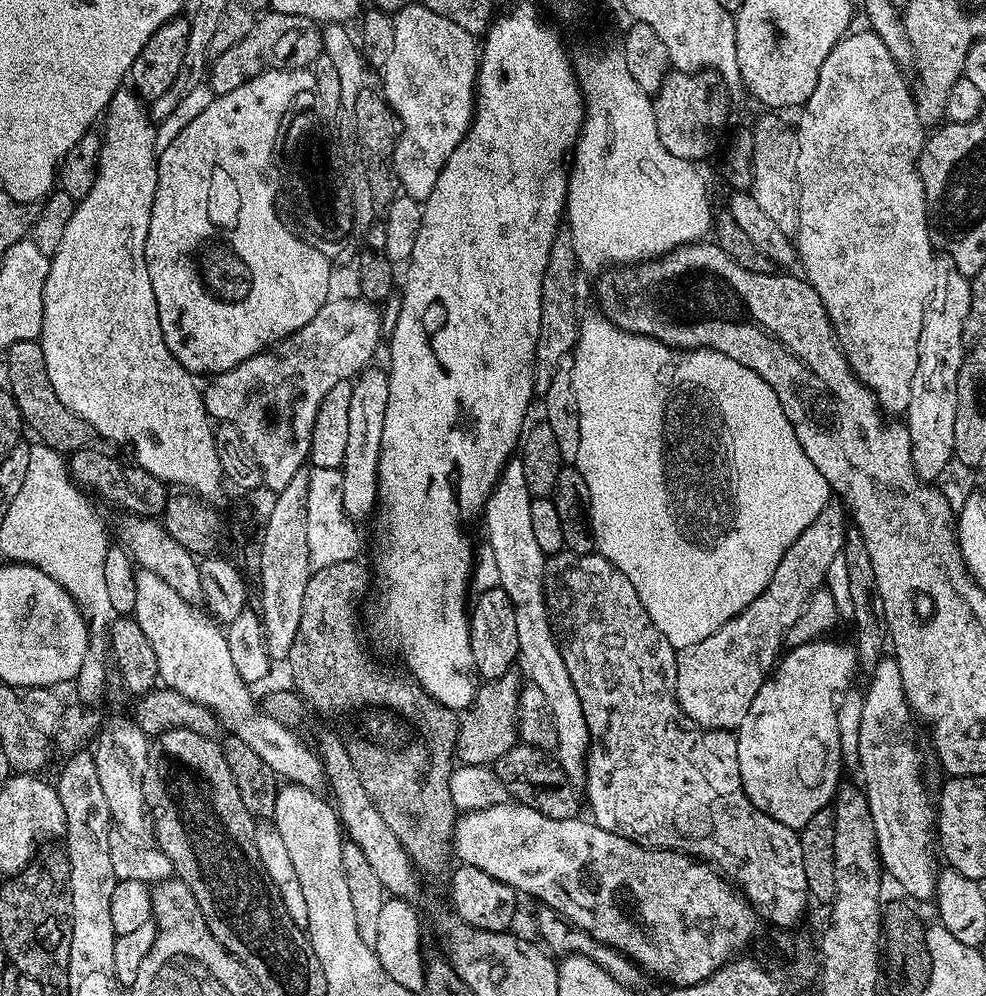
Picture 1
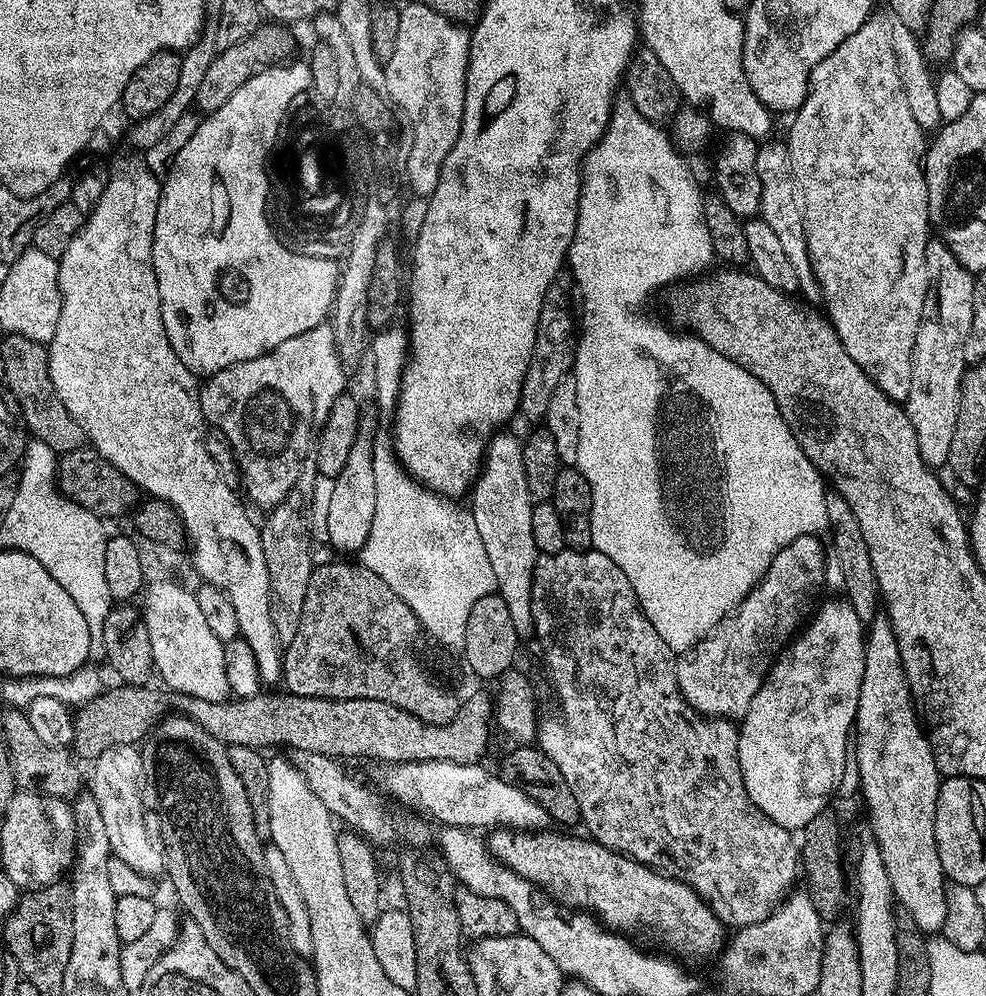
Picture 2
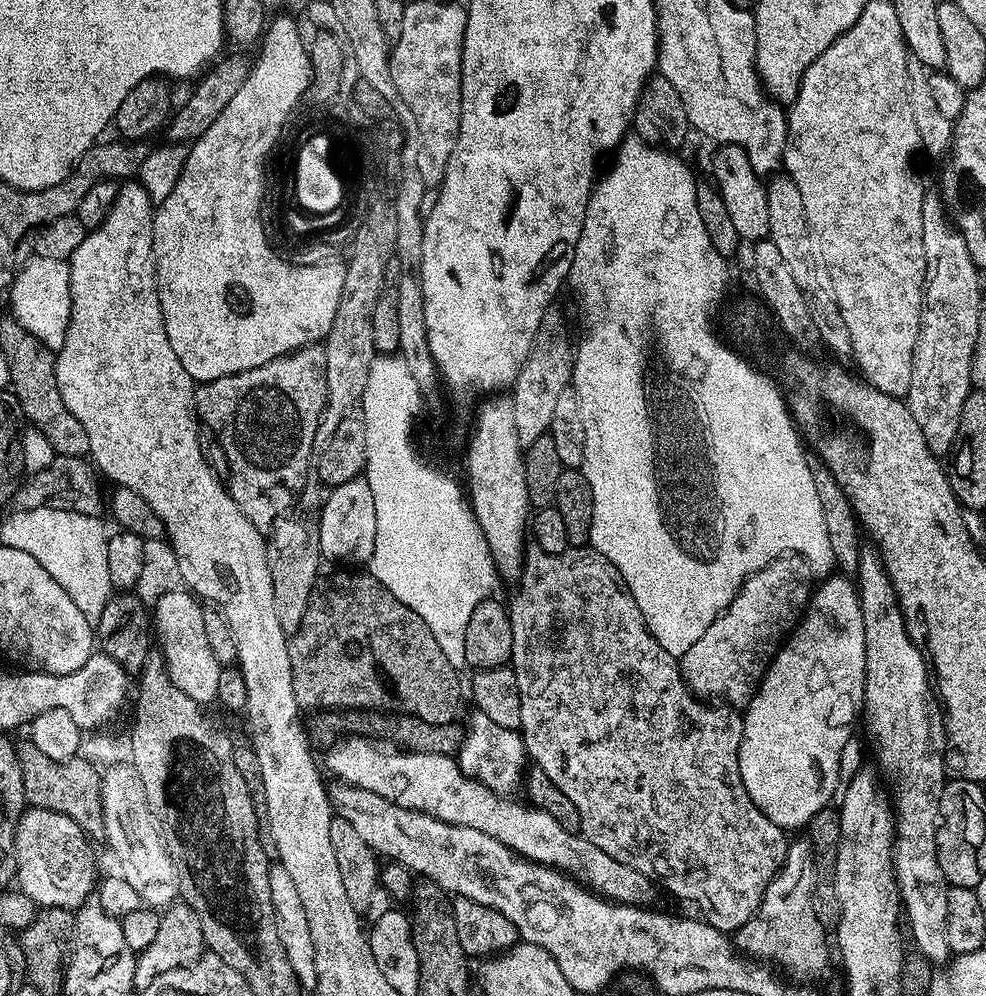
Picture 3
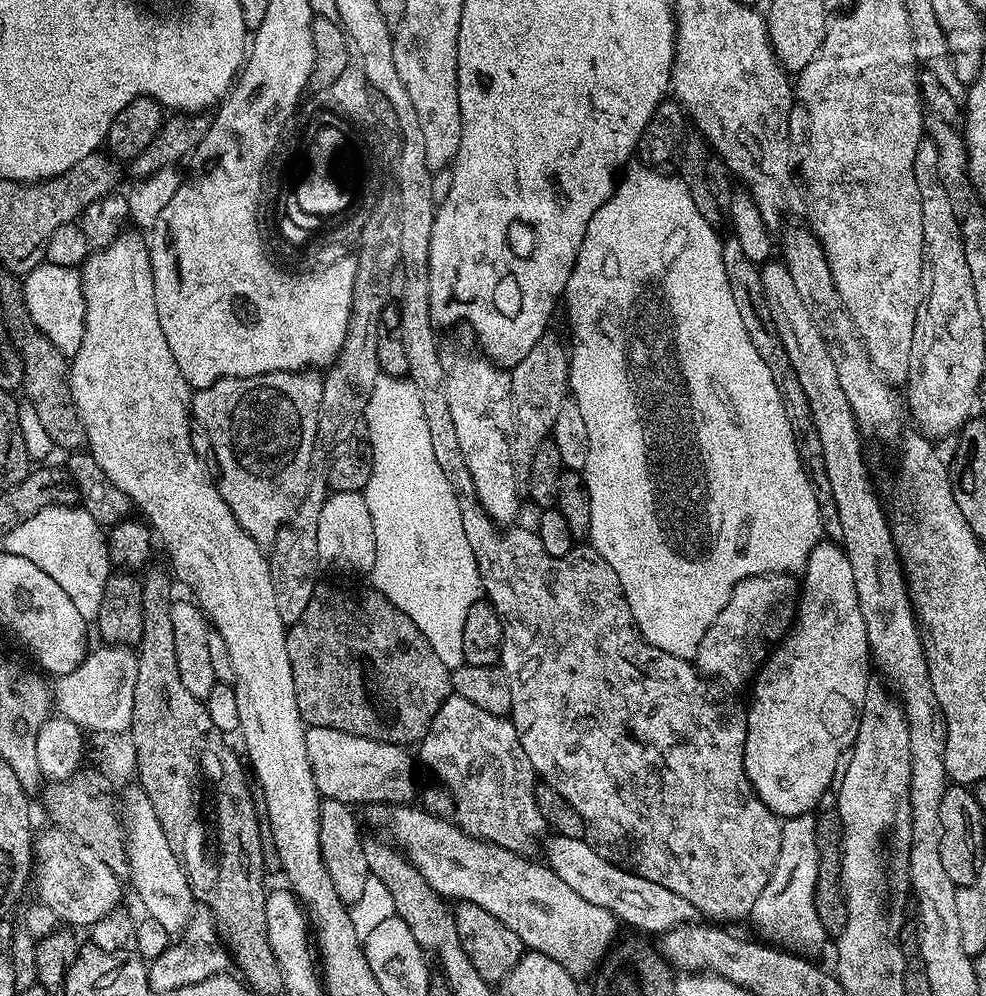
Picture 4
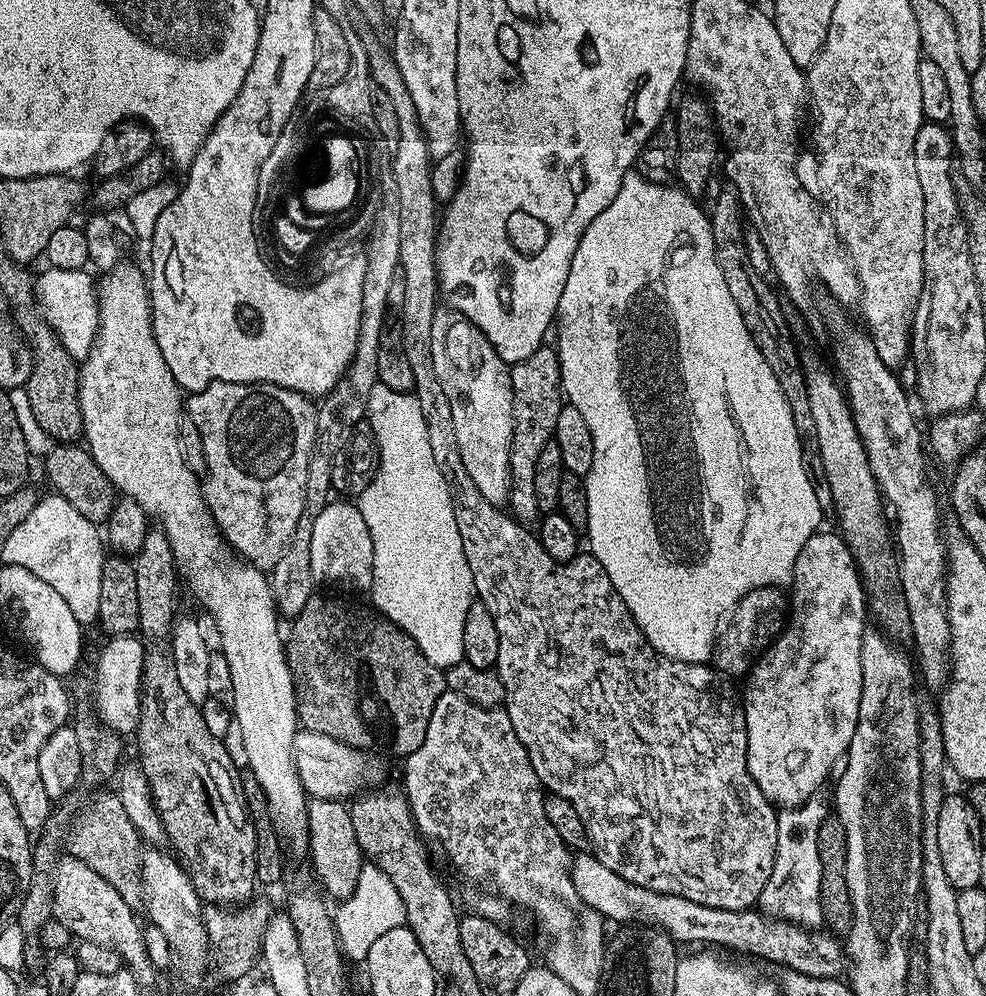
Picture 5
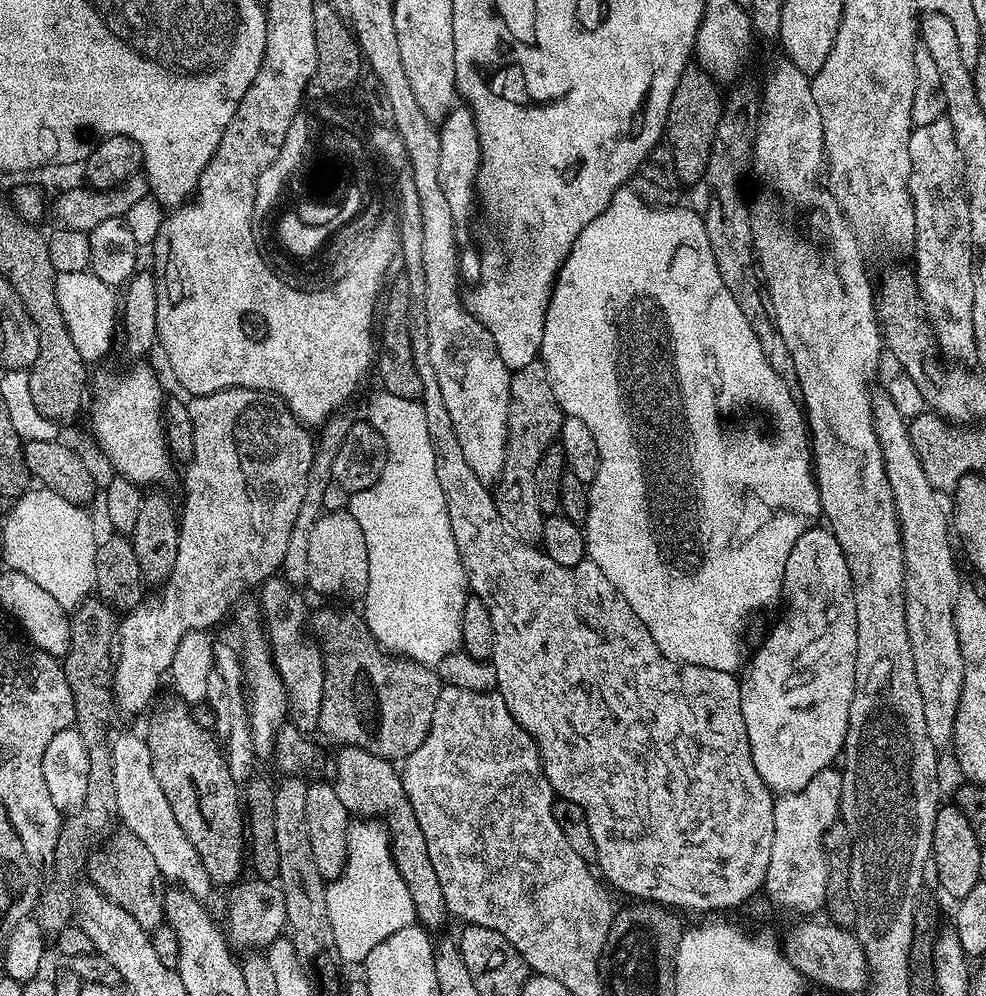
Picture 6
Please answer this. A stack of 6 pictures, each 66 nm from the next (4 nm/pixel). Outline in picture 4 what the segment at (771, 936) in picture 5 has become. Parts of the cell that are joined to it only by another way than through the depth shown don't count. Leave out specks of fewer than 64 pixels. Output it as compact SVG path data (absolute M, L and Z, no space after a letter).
M553 835L552 849L548 852L547 863L574 890L586 898L586 902L594 902L594 906L602 906L602 910L610 910L617 921L626 923L646 932L663 934L670 929L684 924L695 924L698 920L696 908L682 894L674 894L674 890L666 890L666 886L658 886L658 882L650 882L638 874L628 872L612 864L587 839L566 838Z

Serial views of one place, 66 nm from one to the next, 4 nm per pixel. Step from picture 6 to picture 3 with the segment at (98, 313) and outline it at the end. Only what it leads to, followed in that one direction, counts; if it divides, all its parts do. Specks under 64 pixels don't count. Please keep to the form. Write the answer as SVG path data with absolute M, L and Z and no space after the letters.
M33 255L16 273L7 289L8 304L12 307L11 319L16 320L34 338L38 338L54 354L66 342L66 334L72 317L69 261L42 258Z

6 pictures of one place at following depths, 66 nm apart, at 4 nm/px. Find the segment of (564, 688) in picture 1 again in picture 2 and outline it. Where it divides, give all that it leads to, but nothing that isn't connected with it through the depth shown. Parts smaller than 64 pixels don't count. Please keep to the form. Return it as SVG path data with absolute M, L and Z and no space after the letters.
M508 430L493 435L488 450L484 453L480 474L470 489L471 496L470 511L478 526L478 534L482 534L482 546L486 546L486 554L490 557L490 564L494 566L496 592L506 602L506 606L510 606L510 618L514 618L516 631L521 634L531 633L533 631L532 579L538 555L534 542L534 529L530 523L534 501L530 494L530 486L526 486L526 470L522 462L521 441L515 440Z

